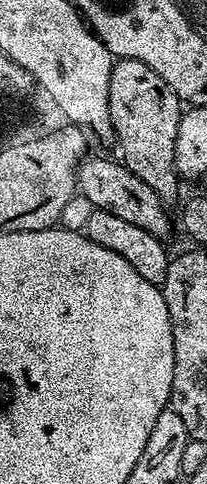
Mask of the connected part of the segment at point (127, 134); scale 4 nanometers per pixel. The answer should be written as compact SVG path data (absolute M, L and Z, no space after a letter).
M119 59L112 64L109 75L109 119L114 140L119 140L122 165L138 179L147 183L160 196L171 203L179 193L181 178L175 169L175 144L181 116L179 96L149 67L140 61Z

